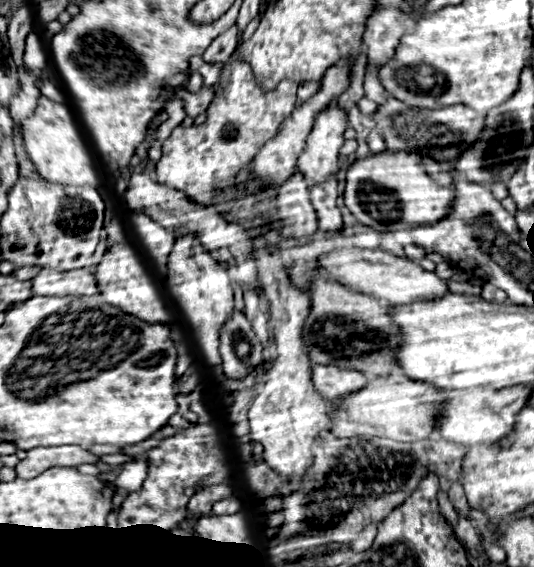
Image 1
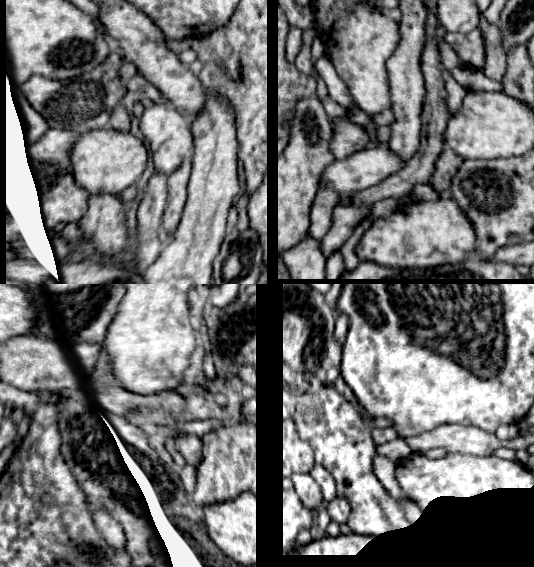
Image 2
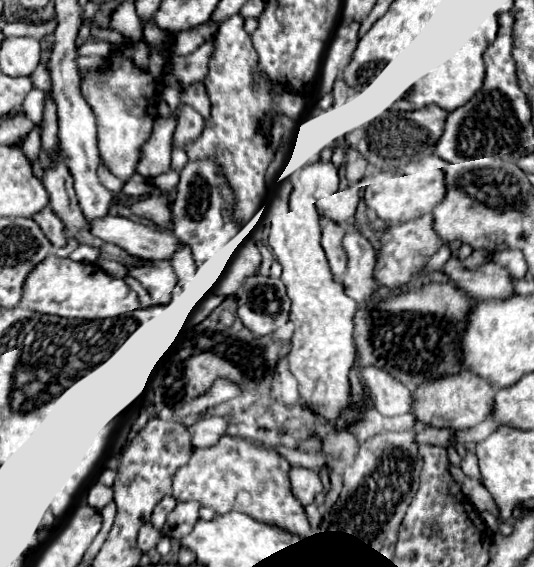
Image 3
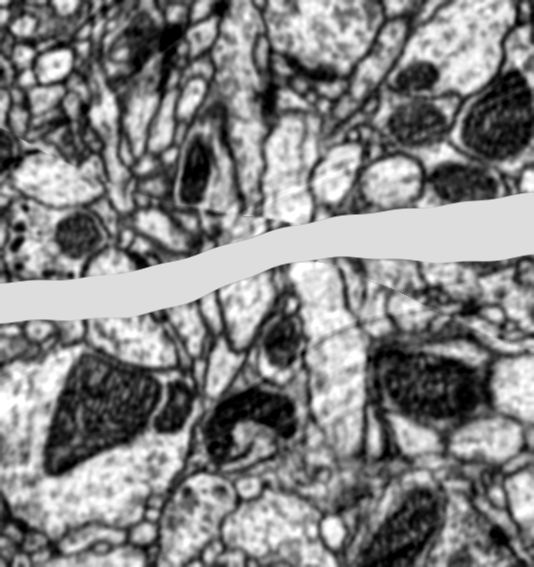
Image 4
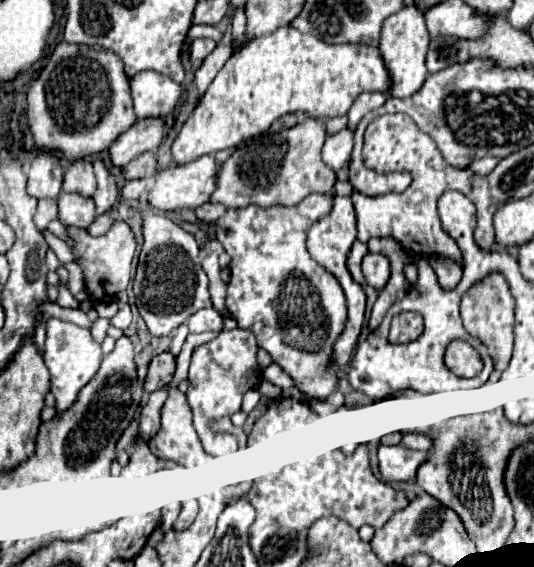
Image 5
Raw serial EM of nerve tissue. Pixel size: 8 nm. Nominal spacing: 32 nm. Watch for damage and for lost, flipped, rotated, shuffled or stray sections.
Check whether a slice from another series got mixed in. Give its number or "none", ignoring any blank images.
5

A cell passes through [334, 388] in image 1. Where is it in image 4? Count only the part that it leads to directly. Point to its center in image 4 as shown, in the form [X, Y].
[412, 439]

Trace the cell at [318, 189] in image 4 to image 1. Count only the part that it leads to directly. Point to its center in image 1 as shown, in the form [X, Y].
[318, 159]

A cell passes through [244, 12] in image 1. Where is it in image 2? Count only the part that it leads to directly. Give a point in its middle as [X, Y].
[244, 60]

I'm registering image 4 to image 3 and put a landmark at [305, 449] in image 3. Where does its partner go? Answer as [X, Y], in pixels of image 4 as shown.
[332, 498]

